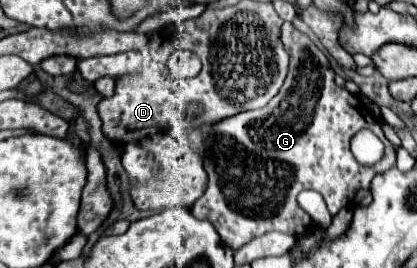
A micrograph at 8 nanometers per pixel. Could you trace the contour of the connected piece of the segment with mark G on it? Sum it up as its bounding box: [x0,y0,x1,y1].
[191,23,398,249]

